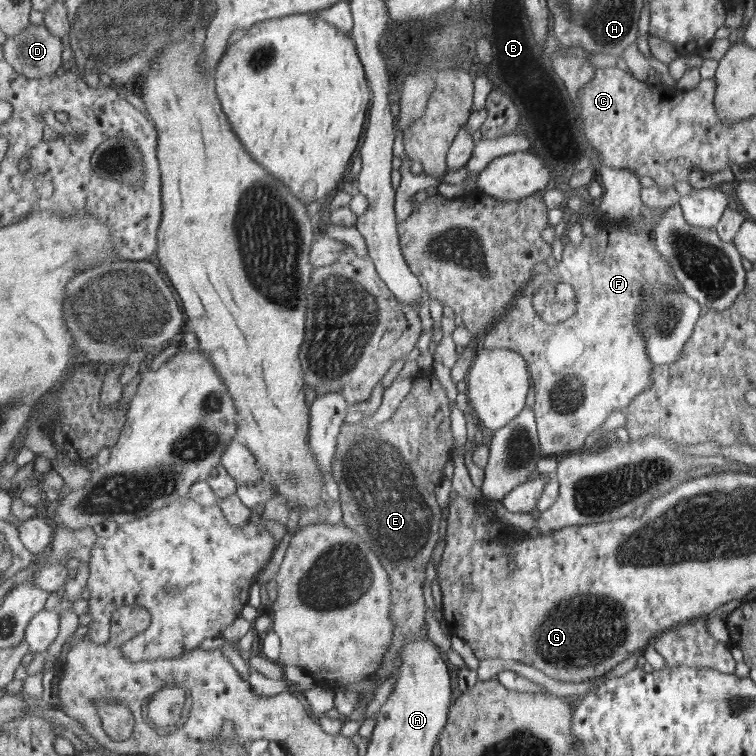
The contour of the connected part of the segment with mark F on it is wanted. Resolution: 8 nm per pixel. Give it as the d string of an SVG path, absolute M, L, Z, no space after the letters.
M598 203L591 206L586 213L595 222L595 235L584 235L578 245L567 240L566 233L562 236L563 254L557 266L569 266L569 274L561 276L565 282L571 282L577 288L579 298L579 316L587 322L581 326L543 326L543 320L535 314L535 304L531 302L532 283L515 299L514 307L495 324L484 338L485 349L511 349L526 357L532 375L535 392L534 410L538 422L540 445L545 456L571 452L583 448L585 438L593 434L599 426L609 418L611 412L626 411L636 397L653 386L654 364L647 353L647 339L637 323L637 314L643 310L643 290L651 284L661 282L663 286L679 290L681 284L675 277L675 271L667 258L657 249L655 244L655 228L657 220L665 214L662 208L644 205L644 229L635 226L635 222L624 218L607 221L596 215Z

